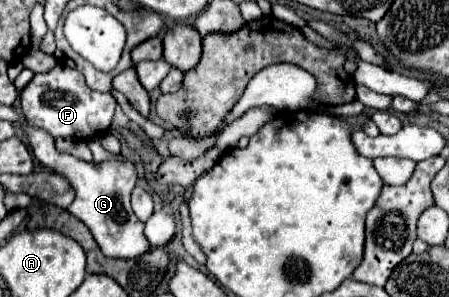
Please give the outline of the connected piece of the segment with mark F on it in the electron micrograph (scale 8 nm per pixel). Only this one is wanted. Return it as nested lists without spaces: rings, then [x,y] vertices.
[[[56,66],[48,74],[34,74],[32,82],[20,94],[22,112],[28,126],[42,128],[54,138],[92,140],[104,134],[112,122],[116,100],[112,94],[100,94],[86,86],[84,76],[74,68]]]

